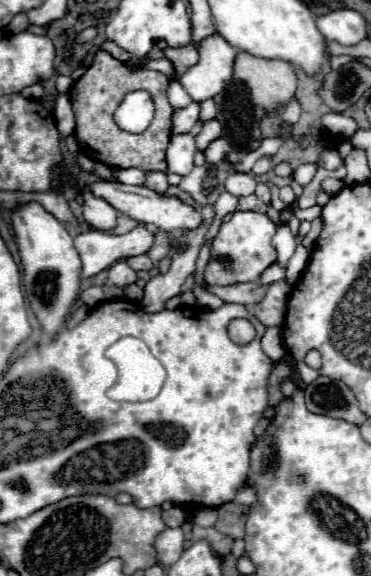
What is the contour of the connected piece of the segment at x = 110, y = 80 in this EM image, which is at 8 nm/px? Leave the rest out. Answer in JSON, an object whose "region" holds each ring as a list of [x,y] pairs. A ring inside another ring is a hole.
{"region":[[[98,50],[94,57],[94,67],[92,69],[88,67],[88,71],[74,83],[70,91],[70,103],[76,117],[76,139],[80,143],[80,151],[86,157],[108,163],[112,167],[136,167],[142,171],[166,173],[168,169],[166,149],[172,137],[172,115],[174,115],[174,109],[166,97],[168,83],[170,79],[158,71],[146,71],[146,69],[132,71],[128,65],[122,65],[110,53]],[[138,89],[146,89],[148,93],[152,93],[150,97],[156,105],[156,115],[144,133],[132,135],[128,131],[122,131],[114,123],[112,115],[116,107],[122,103],[124,95]]]}

